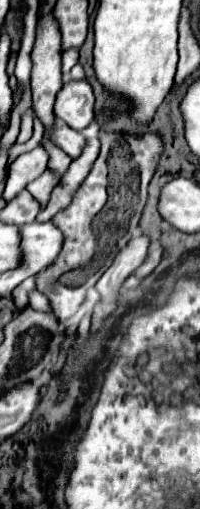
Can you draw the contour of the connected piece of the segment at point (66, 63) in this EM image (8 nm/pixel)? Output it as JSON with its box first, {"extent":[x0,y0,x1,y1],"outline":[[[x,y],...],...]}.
{"extent":[61,51,79,81],"outline":[[[67,51],[67,53],[63,53],[63,57],[61,57],[61,73],[63,73],[63,81],[69,81],[69,79],[71,79],[69,71],[71,71],[71,67],[73,67],[77,61],[79,61],[79,53],[77,53],[77,51]]]}

